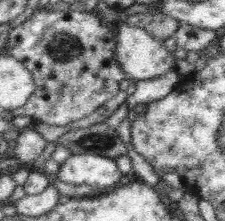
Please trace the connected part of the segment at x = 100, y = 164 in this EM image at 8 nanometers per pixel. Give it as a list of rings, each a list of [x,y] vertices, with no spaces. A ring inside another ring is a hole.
[[[71,155],[60,164],[54,176],[71,184],[87,184],[100,193],[111,191],[123,174],[113,159],[95,155]]]

